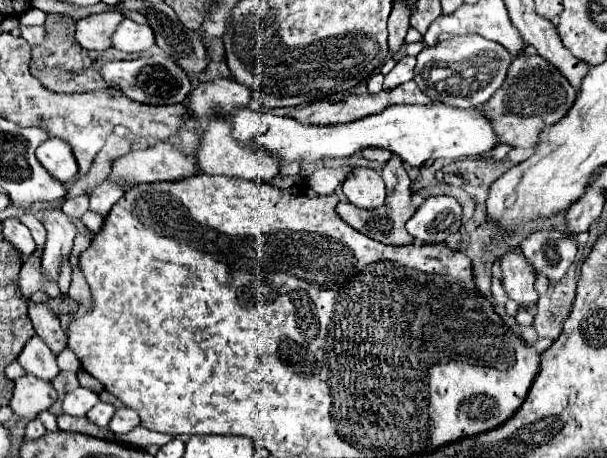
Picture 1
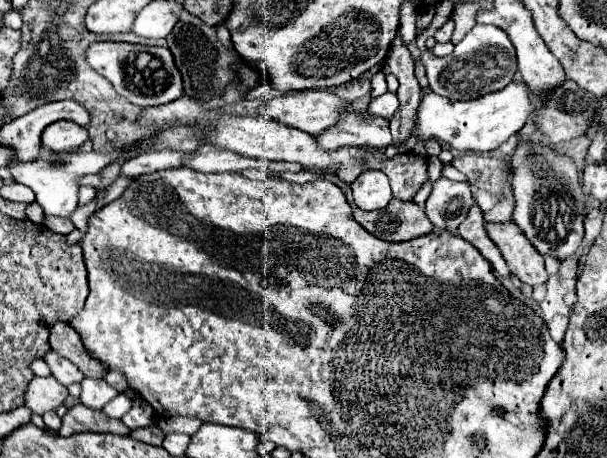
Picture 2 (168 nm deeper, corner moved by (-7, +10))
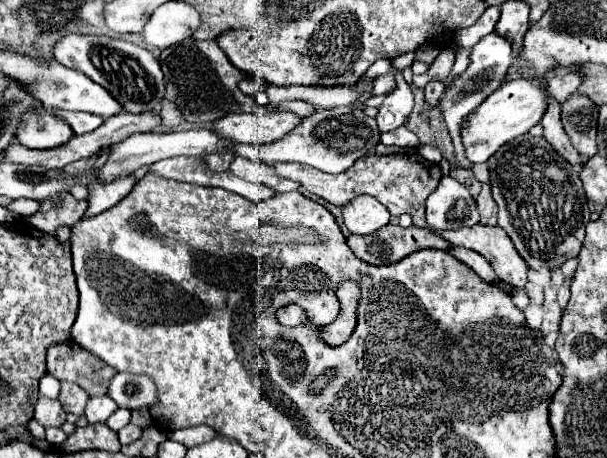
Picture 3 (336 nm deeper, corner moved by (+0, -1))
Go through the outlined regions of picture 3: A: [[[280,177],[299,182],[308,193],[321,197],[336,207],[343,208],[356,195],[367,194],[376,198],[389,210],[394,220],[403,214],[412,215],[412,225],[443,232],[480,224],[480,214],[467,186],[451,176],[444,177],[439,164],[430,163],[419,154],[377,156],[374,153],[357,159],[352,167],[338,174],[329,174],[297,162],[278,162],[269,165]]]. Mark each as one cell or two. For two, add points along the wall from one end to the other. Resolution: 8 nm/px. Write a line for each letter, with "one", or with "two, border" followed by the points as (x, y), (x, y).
A: two, border (443, 176), (425, 199), (426, 227)

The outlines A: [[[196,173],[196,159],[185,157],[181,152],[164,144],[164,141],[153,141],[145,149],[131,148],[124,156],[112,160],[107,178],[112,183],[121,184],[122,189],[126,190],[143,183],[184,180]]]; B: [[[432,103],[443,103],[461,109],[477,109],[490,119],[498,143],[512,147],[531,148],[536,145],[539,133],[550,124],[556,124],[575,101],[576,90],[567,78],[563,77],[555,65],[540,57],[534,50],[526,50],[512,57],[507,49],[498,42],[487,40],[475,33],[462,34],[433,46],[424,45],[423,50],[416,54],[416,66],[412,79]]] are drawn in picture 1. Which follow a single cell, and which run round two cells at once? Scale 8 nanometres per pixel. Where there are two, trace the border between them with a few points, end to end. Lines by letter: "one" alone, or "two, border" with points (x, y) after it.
A: one
B: two, border (513, 57), (502, 84), (475, 108)

